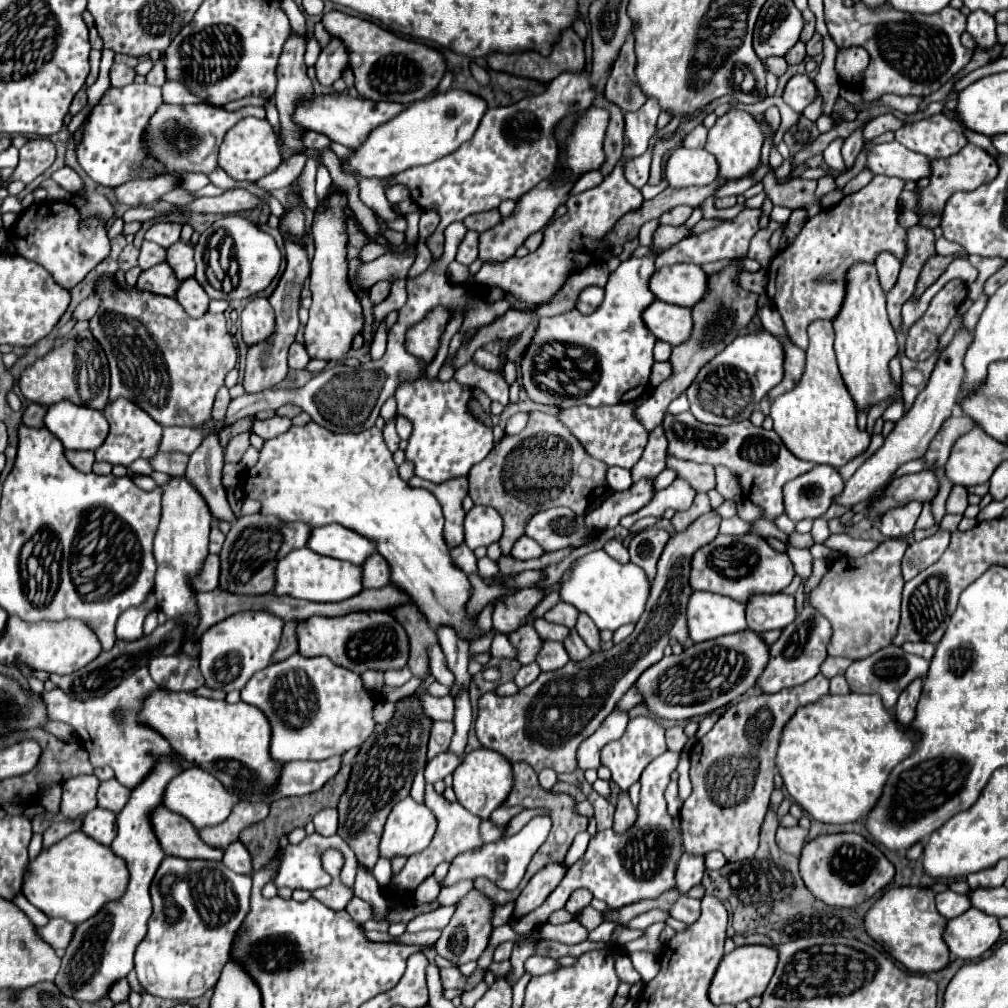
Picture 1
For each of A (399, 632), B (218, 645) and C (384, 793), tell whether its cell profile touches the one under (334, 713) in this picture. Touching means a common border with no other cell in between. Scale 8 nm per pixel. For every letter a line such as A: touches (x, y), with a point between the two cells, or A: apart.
A: touches (331, 661)
B: touches (253, 675)
C: touches (369, 734)

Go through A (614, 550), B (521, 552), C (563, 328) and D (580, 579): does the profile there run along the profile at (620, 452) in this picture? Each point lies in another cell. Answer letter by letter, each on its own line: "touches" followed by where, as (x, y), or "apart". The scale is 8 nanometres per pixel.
A: apart
B: apart
C: touches (597, 406)
D: apart

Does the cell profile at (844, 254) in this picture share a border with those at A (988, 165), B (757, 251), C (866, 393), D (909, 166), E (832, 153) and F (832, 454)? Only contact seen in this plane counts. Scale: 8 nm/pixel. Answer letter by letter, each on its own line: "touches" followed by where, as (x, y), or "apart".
A: touches (898, 199)
B: touches (771, 261)
C: touches (844, 284)
D: touches (891, 176)
E: apart
F: touches (809, 326)

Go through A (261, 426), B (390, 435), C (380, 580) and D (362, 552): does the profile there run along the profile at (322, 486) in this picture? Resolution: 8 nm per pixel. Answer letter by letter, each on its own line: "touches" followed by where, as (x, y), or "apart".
A: touches (279, 434)
B: touches (385, 442)
C: touches (386, 564)
D: touches (350, 529)

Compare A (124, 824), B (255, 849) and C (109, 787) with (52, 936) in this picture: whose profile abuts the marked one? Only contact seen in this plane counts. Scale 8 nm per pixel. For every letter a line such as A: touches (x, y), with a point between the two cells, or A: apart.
A: touches (72, 936)
B: apart
C: apart

